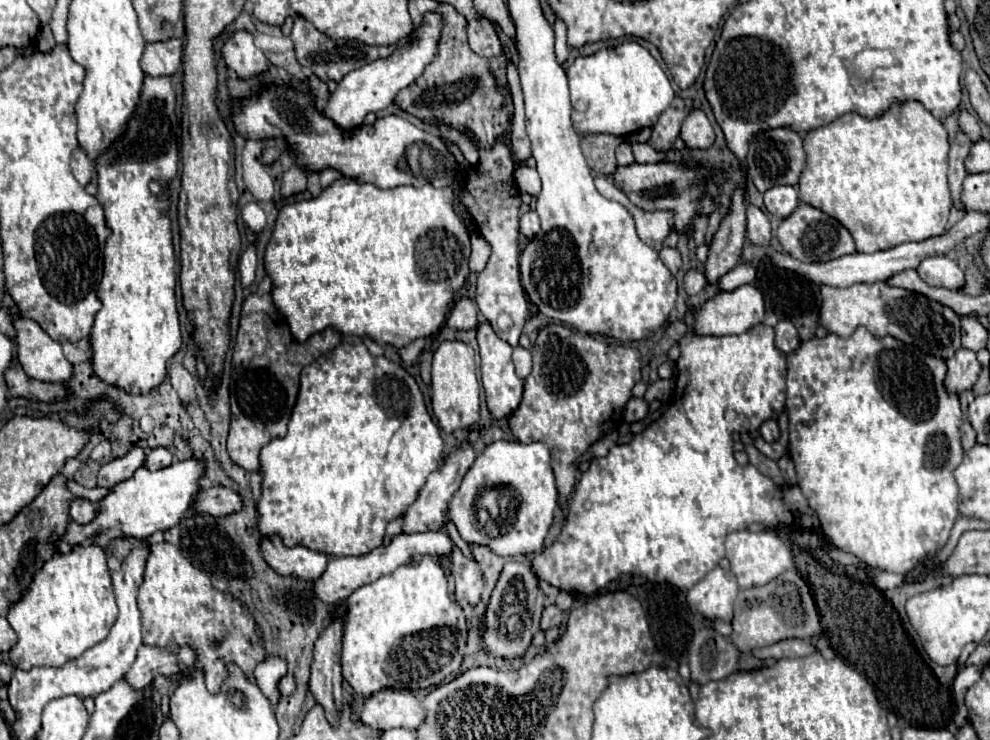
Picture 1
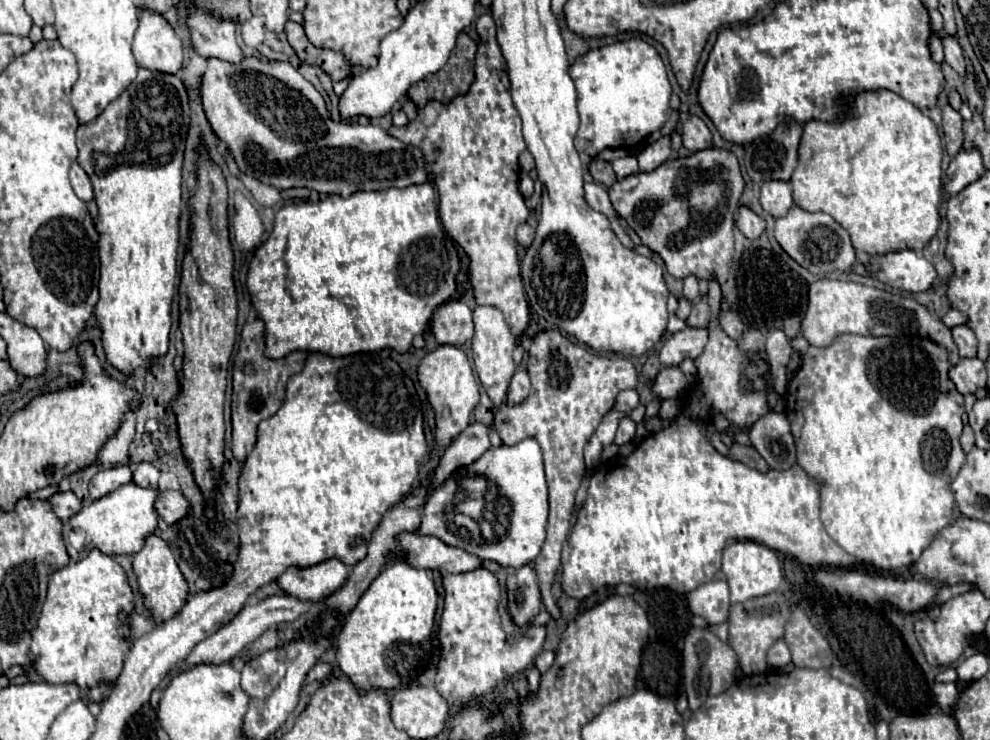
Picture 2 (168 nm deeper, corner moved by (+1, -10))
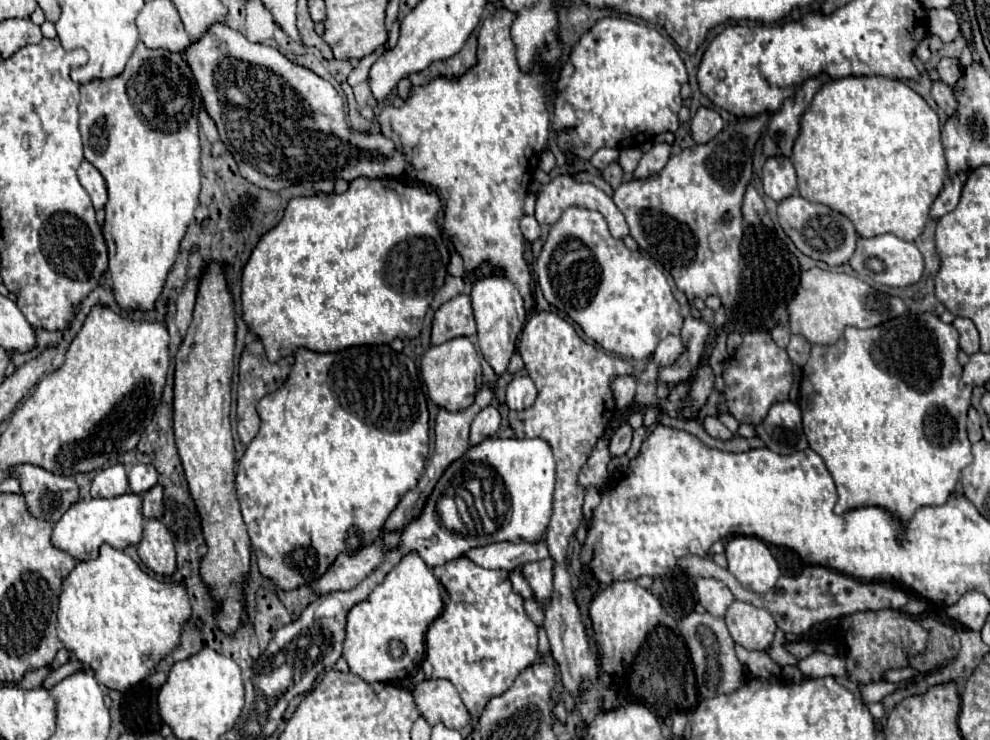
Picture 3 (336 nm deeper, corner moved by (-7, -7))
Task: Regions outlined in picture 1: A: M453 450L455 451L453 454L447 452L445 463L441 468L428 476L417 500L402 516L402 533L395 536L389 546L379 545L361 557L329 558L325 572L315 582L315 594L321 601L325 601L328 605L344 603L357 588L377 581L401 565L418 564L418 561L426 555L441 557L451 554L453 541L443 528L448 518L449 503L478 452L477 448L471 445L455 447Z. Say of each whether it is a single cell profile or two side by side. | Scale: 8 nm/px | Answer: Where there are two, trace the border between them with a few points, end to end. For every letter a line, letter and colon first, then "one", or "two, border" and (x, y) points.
A: two, border (443, 529), (421, 531), (419, 533), (401, 533)

